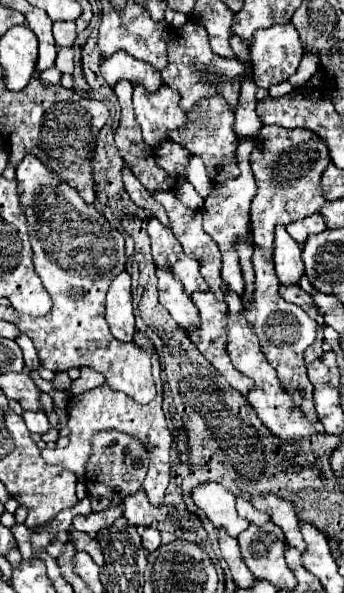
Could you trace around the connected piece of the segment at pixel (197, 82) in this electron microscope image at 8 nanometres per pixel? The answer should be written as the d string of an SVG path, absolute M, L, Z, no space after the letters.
M187 22L179 30L173 30L173 38L167 44L167 56L169 64L161 70L161 78L169 88L181 94L179 104L185 112L193 110L203 98L211 96L225 98L227 106L231 106L233 110L239 102L239 90L243 78L251 76L253 72L251 64L245 64L239 58L219 58L217 54L213 54L205 28L195 22Z

